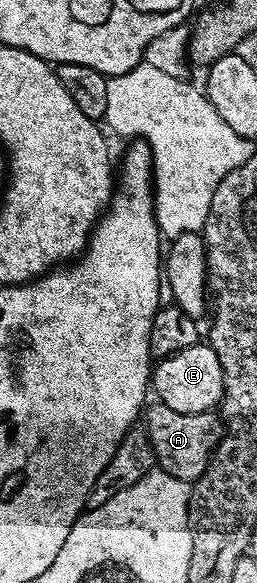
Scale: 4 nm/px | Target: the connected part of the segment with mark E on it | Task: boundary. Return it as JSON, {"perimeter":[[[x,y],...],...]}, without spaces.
{"perimeter":[[[199,343],[192,347],[184,347],[171,357],[163,357],[152,369],[152,393],[161,404],[172,407],[172,411],[184,411],[185,413],[208,413],[217,410],[222,403],[224,395],[224,373],[220,367],[220,359],[216,351],[208,343]]]}

